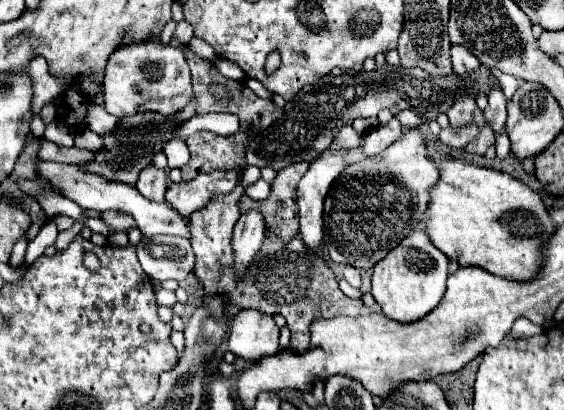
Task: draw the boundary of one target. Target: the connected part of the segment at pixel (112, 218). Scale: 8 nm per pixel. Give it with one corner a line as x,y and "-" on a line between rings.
107,210
101,212
101,220
111,228
111,230
127,230
131,226
135,226
135,220
125,214
125,212
115,212
115,210

